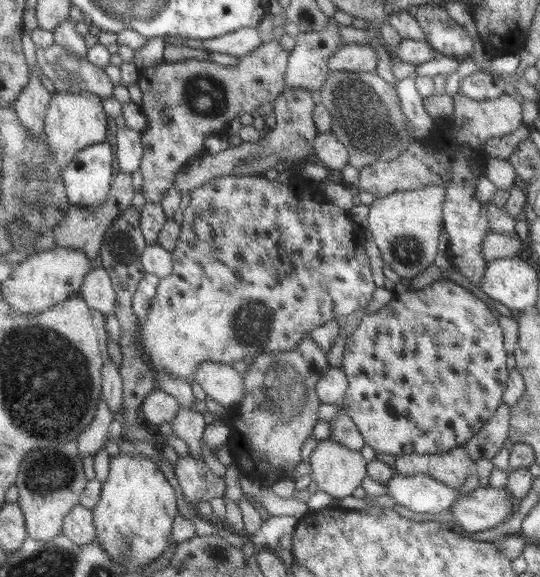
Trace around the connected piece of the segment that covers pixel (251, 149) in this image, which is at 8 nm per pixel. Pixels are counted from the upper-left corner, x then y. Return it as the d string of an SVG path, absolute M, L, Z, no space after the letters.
M289 89L282 93L274 101L273 112L276 116L276 124L272 129L264 132L257 142L244 142L238 146L230 145L227 150L217 154L206 153L201 157L195 157L187 162L175 176L174 186L181 192L191 192L196 188L222 176L263 176L267 170L274 168L277 162L289 165L291 162L317 163L314 151L314 142L318 138L319 131L313 121L313 111L317 104L315 93L302 89Z

